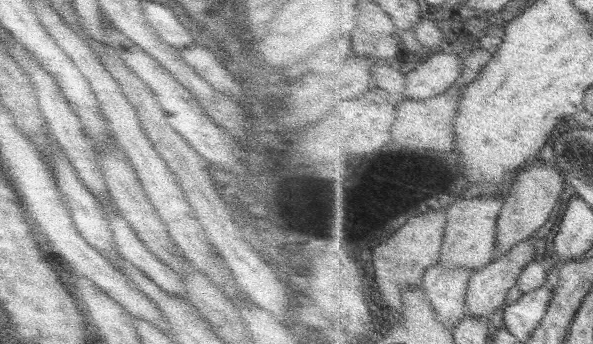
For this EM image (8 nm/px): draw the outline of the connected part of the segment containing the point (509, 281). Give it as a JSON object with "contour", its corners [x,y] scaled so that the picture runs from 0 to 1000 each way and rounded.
{"contour":[[[890,695],[863,730],[845,738],[836,759],[821,767],[820,779],[806,782],[798,797],[793,814],[793,837],[789,837],[788,887],[793,895],[793,910],[811,927],[828,924],[843,890],[853,884],[863,837],[874,834],[884,782],[890,779],[890,770],[902,756],[904,715],[901,715],[897,695]]]}

